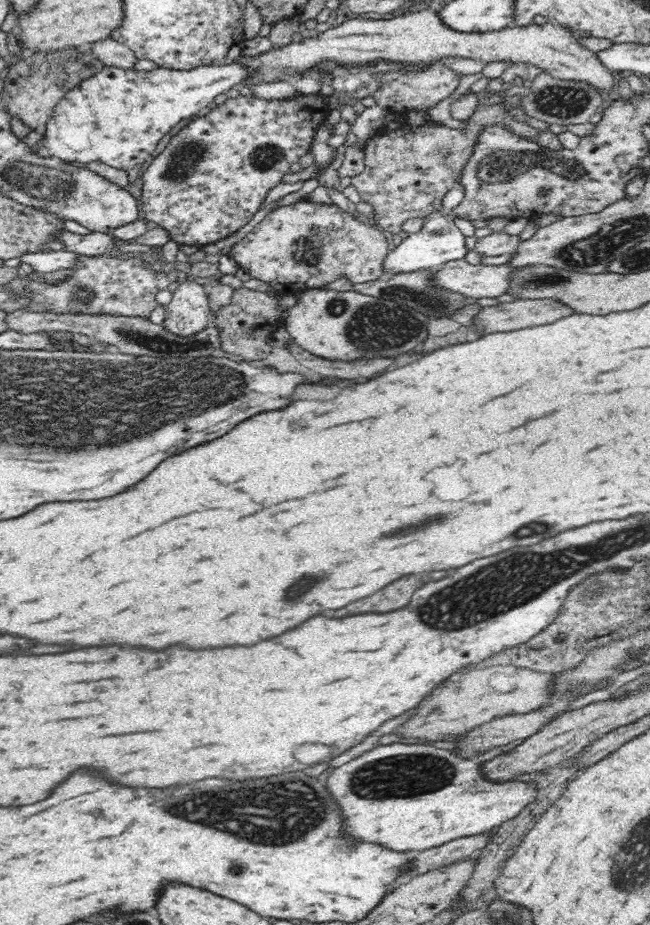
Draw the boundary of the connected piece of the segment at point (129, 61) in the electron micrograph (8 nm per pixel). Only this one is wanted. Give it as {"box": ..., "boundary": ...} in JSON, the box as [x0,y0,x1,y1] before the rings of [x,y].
{"box":[87,36,138,69],"boundary":[[[109,36],[89,44],[87,49],[94,59],[103,63],[105,67],[132,69],[134,62],[138,60],[130,48],[112,40]]]}

